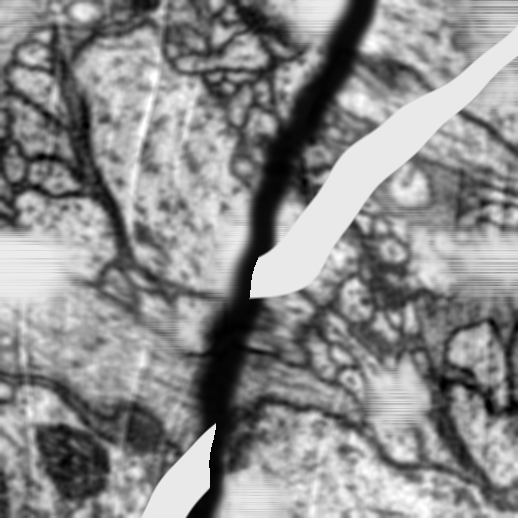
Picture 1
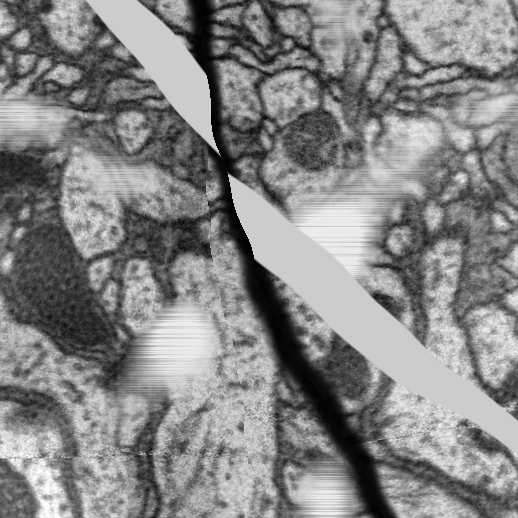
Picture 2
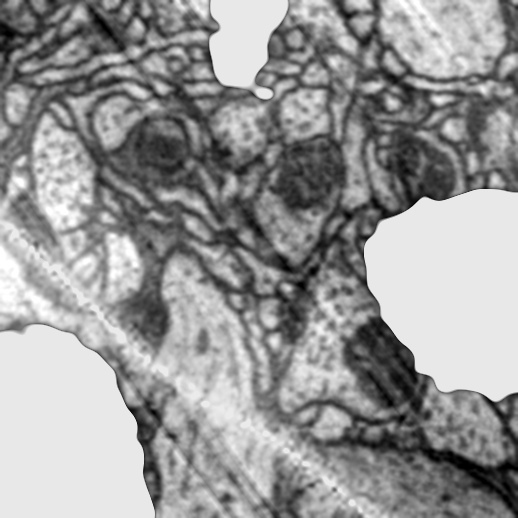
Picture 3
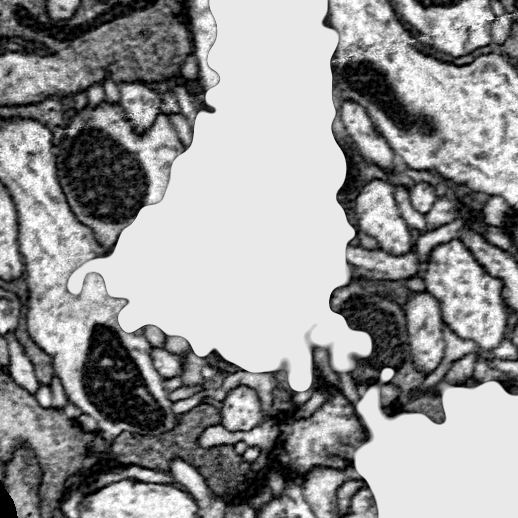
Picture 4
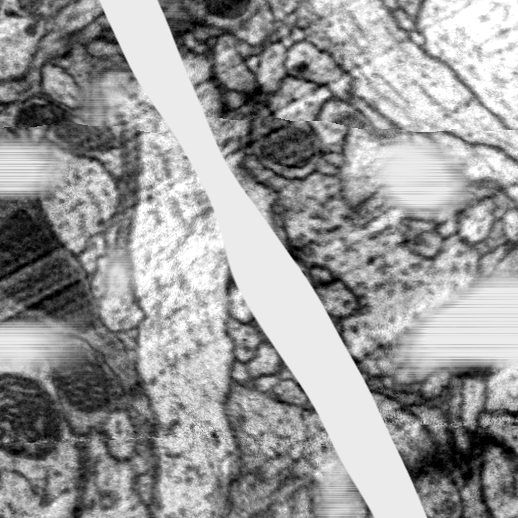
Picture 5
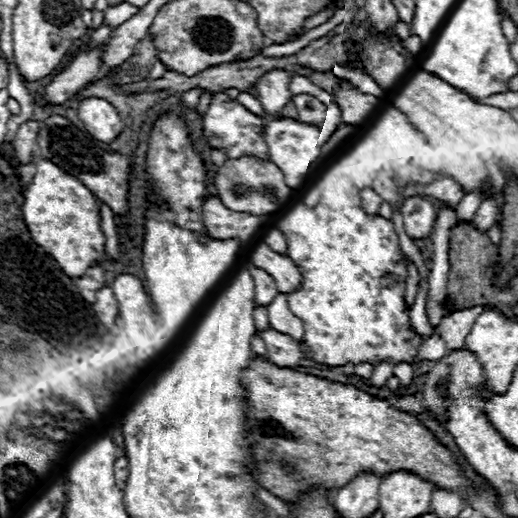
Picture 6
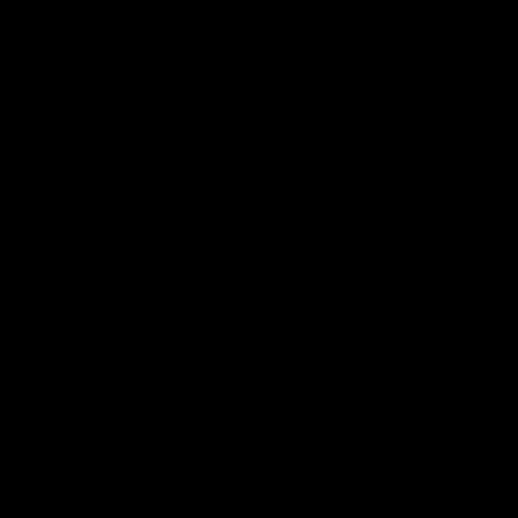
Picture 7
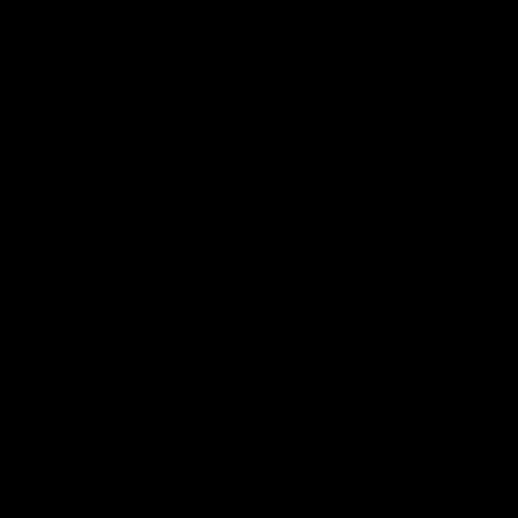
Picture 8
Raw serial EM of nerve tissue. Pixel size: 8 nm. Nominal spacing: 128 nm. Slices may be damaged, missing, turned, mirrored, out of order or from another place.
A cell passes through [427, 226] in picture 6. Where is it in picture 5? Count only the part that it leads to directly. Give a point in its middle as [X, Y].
[478, 218]

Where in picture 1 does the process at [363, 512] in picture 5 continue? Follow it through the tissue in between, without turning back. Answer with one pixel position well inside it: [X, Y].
[399, 442]

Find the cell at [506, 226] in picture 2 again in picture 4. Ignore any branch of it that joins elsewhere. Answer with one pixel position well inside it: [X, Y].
[20, 371]

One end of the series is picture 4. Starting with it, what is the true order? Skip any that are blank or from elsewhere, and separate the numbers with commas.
4, 3, 2, 6, 5, 1

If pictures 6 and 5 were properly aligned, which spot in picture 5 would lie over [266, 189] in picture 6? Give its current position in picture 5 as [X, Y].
[293, 149]

